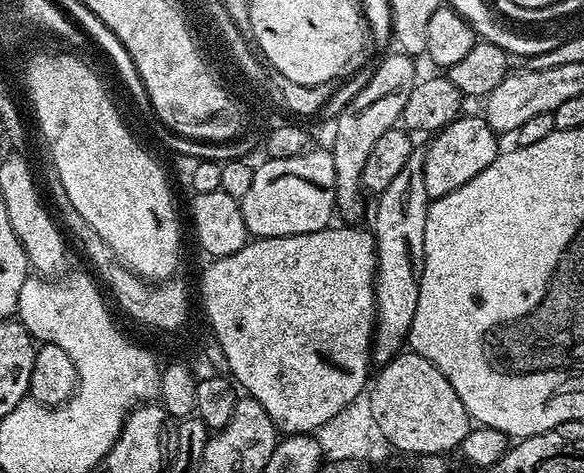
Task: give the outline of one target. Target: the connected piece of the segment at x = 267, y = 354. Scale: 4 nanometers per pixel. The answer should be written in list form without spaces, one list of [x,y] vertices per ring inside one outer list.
[[[330,226],[323,230],[315,230],[311,234],[295,234],[294,236],[276,236],[275,238],[250,239],[235,254],[219,256],[208,261],[205,273],[201,276],[201,304],[205,307],[205,316],[213,327],[212,335],[216,337],[219,345],[227,354],[230,367],[228,375],[248,395],[267,410],[271,422],[285,434],[313,434],[323,427],[325,422],[330,422],[339,410],[343,410],[357,395],[364,393],[371,371],[371,349],[373,347],[373,322],[377,318],[377,299],[373,282],[377,271],[377,241],[373,238],[372,231],[365,232],[361,226]]]

